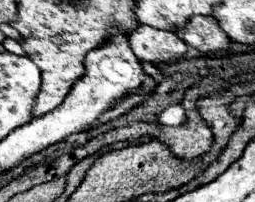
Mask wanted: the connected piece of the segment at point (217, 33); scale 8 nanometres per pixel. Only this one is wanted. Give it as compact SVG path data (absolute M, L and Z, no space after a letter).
M193 16L185 26L177 28L175 34L203 54L215 54L229 48L229 36L213 16Z

